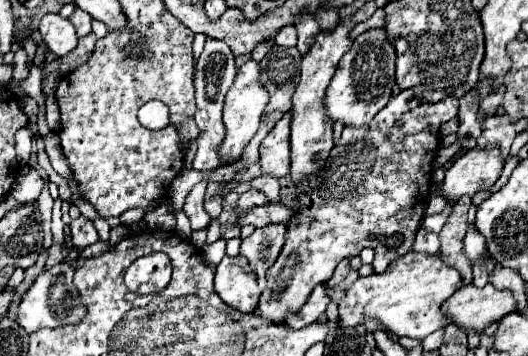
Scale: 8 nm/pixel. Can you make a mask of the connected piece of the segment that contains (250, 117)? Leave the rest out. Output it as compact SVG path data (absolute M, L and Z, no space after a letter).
M248 60L242 68L238 68L236 80L232 84L232 88L226 94L226 102L224 102L224 124L226 124L226 138L220 146L220 158L222 164L230 164L234 160L240 158L244 146L252 140L252 136L258 130L260 124L260 116L264 112L268 104L268 90L264 90L262 82L260 82L260 68L258 62Z

